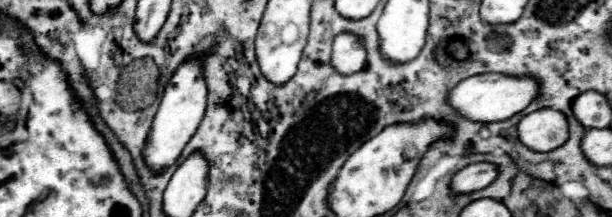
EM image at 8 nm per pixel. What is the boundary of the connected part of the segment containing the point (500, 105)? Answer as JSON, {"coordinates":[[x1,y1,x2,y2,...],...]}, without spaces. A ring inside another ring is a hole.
{"coordinates":[[478,74,462,80,448,92,448,106,452,106,458,114,472,122,500,122,508,120,514,114,522,112,532,100,536,98,536,80,528,80,528,76,516,80,514,76,500,76,500,74]]}

